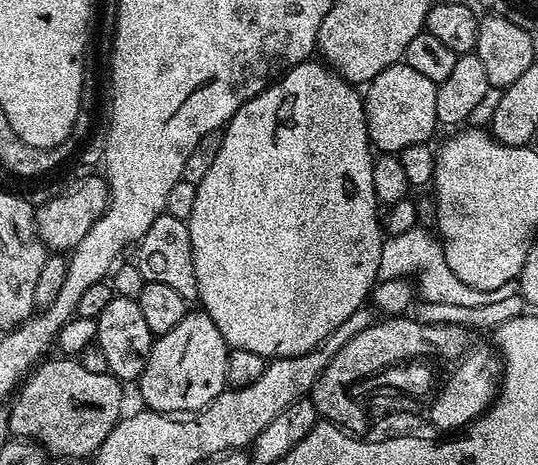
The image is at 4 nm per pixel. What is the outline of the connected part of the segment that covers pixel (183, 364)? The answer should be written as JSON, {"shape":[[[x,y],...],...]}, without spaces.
{"shape":[[[192,309],[169,332],[158,335],[151,343],[145,372],[137,383],[142,405],[159,414],[190,416],[197,410],[206,410],[211,401],[228,385],[227,341],[217,332],[217,324],[209,320],[202,309]]]}

